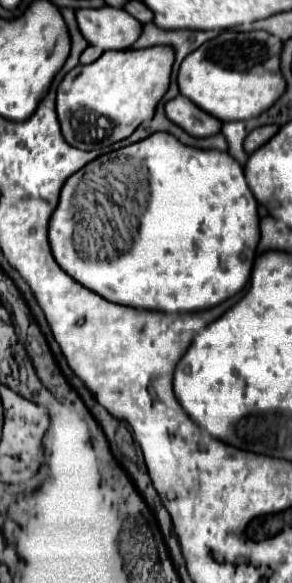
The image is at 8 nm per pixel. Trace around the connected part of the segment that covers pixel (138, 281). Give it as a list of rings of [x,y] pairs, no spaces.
[[[157,132],[151,134],[149,138],[135,142],[131,146],[125,146],[121,150],[103,154],[77,170],[63,186],[59,204],[55,212],[49,218],[49,246],[53,252],[55,262],[65,270],[73,280],[83,284],[85,288],[93,290],[101,298],[121,304],[121,306],[131,306],[131,308],[145,308],[145,310],[161,310],[161,312],[197,312],[197,310],[207,310],[223,300],[231,298],[237,294],[249,280],[251,266],[255,260],[255,248],[259,242],[259,216],[257,216],[257,202],[251,196],[251,190],[243,178],[243,168],[227,154],[219,150],[199,150],[185,146],[177,142],[175,136],[167,132]]]

